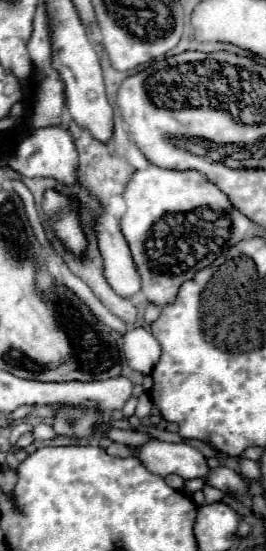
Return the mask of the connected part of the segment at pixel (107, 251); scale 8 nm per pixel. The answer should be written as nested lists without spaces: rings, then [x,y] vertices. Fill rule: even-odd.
[[[103,214],[95,230],[107,282],[121,298],[135,296],[141,290],[141,278],[139,270],[135,270],[135,260],[131,258],[131,250],[121,234],[117,218],[113,218],[111,214]]]

